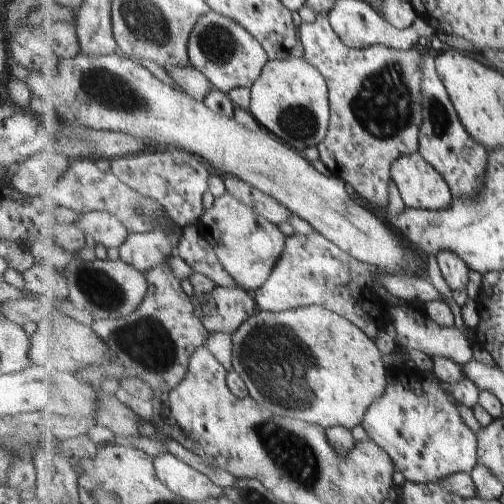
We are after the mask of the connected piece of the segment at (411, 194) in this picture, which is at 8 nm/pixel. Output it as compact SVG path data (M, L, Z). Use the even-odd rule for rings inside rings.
M420 152L400 156L392 167L392 180L409 208L445 210L454 196L441 176Z

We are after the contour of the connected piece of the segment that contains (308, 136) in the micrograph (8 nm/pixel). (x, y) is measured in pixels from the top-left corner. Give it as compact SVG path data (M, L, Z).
M291 56L284 61L271 61L252 86L250 111L259 125L267 127L279 138L301 152L317 147L325 138L331 124L330 88L323 74L304 57Z

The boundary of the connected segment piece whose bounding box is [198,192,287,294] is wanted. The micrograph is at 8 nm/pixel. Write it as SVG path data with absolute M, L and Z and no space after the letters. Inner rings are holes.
M227 192L214 200L213 208L204 211L198 227L215 248L225 270L235 278L239 287L252 294L269 280L286 248L287 236L277 224L257 214L253 208Z

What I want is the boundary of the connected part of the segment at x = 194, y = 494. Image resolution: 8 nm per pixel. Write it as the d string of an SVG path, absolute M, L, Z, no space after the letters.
M169 452L154 456L153 461L162 483L171 489L172 494L181 496L185 502L204 503L211 498L217 500L225 494L224 488L217 486L209 476L197 472Z

